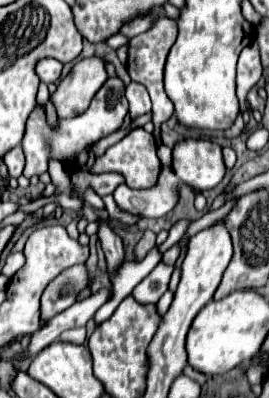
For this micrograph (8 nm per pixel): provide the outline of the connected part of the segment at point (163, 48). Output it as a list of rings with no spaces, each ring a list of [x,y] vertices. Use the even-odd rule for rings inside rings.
[[[158,16],[150,30],[134,36],[128,44],[128,74],[134,82],[138,84],[144,84],[150,98],[152,98],[152,122],[154,122],[154,138],[158,140],[160,138],[160,126],[172,116],[174,112],[174,104],[172,100],[166,96],[164,92],[164,64],[166,64],[166,56],[176,40],[176,34],[178,34],[178,28],[176,28],[176,20],[170,20],[166,16]]]

